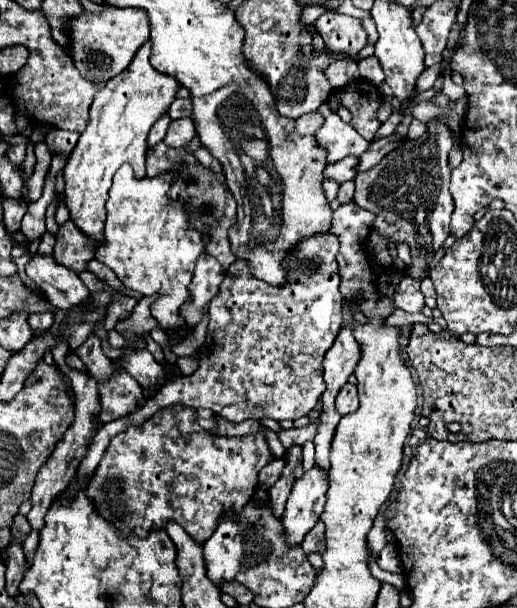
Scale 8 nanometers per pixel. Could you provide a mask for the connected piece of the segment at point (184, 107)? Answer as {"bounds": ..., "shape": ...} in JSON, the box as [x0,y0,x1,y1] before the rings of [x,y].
{"bounds":[168,98,192,120],"shape":[[[178,98],[172,102],[170,110],[168,110],[170,118],[176,120],[176,118],[184,118],[184,116],[192,116],[192,100],[190,98]]]}

